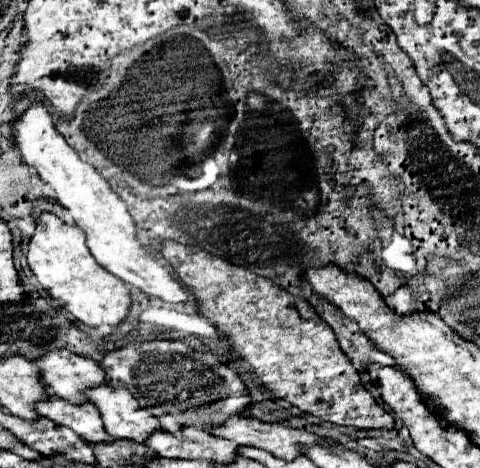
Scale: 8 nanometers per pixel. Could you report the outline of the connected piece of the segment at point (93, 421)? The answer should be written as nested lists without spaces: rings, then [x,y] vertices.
[[[48,397],[46,401],[36,403],[36,413],[48,417],[50,421],[64,425],[78,433],[86,443],[100,443],[112,441],[110,435],[104,431],[100,421],[100,413],[92,403],[70,403],[66,399]]]

